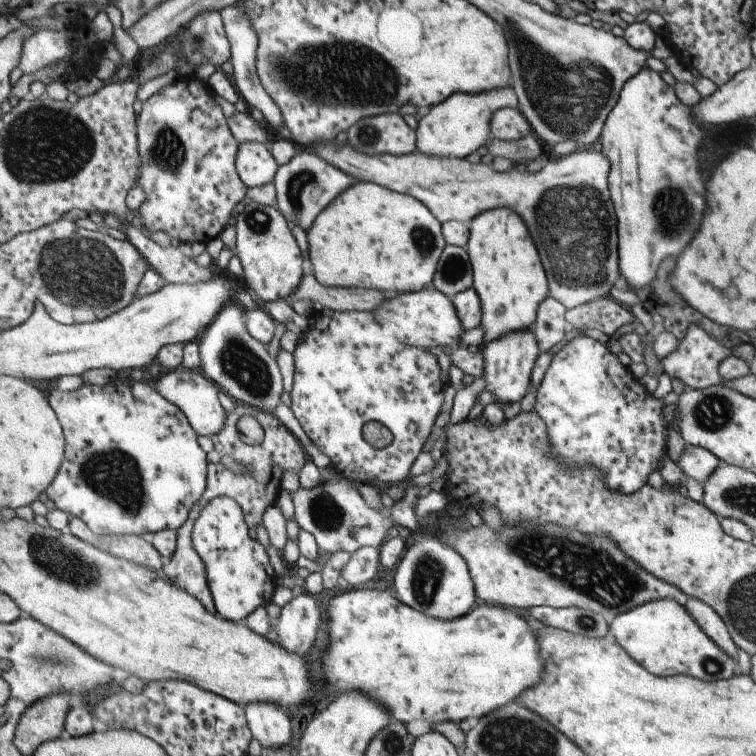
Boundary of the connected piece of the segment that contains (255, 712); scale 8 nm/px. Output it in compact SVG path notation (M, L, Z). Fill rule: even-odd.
M249 702L246 709L254 738L265 748L281 748L289 746L293 738L293 726L287 710L269 704L269 702Z

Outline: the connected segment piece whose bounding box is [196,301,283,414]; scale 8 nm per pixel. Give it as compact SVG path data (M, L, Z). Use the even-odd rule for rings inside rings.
M239 302L227 304L213 324L196 340L201 351L200 371L235 402L243 402L271 414L281 402L283 376L272 347L255 340L247 330L245 309Z

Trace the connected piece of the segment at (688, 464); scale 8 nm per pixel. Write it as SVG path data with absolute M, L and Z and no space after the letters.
M689 445L683 446L675 464L683 474L703 483L709 478L711 472L719 466L719 462L720 460L708 450Z

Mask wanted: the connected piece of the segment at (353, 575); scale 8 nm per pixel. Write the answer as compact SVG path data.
M363 546L351 554L349 562L341 572L342 578L351 586L361 586L377 576L381 565L380 549Z

